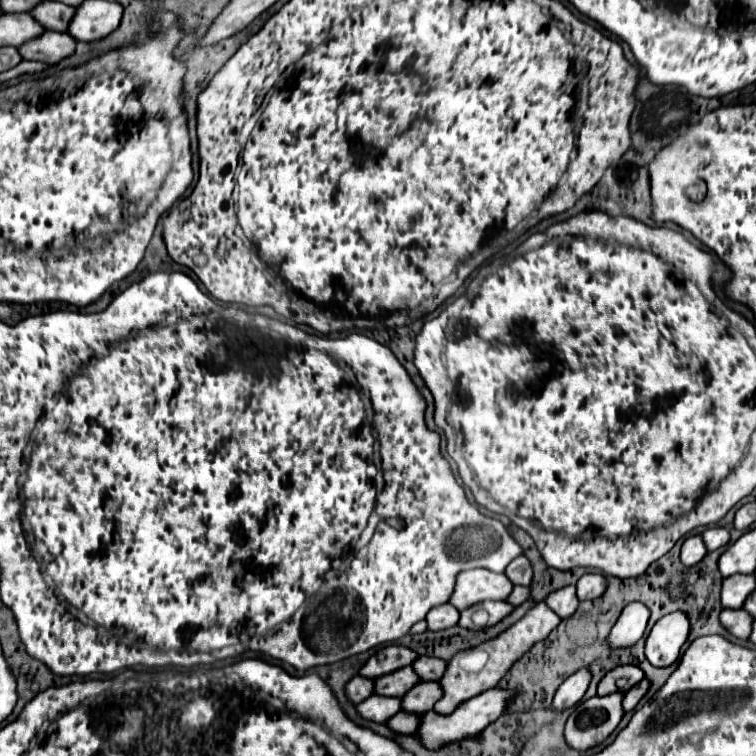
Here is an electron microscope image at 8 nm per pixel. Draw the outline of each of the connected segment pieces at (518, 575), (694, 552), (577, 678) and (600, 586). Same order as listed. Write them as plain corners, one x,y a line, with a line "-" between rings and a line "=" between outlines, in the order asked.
519,556
515,558
507,570
505,570
507,578
513,582
513,584
519,584
519,586
531,586
531,580
533,580
533,570
531,570
531,564
525,556
=
689,536
689,538
683,542
683,548
681,548
681,560
683,560
683,564
693,566
693,564
697,564
705,554
707,554
707,548
705,548
701,536
=
581,668
577,670
575,674
571,674
557,690
555,694
555,700
553,700
553,708
555,710
565,710
565,708
571,708
575,706
583,694
587,692
587,686
591,682
591,672
589,668
=
585,574
577,582
579,600
595,600
607,590
607,578
603,574

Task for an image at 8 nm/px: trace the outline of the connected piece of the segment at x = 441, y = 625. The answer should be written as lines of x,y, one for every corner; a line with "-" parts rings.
443,604
439,608
433,608
429,614
427,614
427,624
429,624
429,630
445,630
445,628
451,628
459,622
459,610
451,604

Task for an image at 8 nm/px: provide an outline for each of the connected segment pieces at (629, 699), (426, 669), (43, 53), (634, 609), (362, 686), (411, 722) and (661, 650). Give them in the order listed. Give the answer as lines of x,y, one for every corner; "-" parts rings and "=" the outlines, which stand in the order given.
643,678
643,680
641,680
639,684
635,684
629,692
625,692
625,712
633,710
633,708
637,706
637,702
647,694
649,686
651,686
651,682
649,682
647,678
=
421,656
421,658
415,660
413,668
421,676
421,680
441,680
445,670
447,670
447,662
441,660
441,658
=
47,30
39,40
31,40
31,44
23,44
19,54
23,60
41,60
47,64
57,64
69,58
75,52
77,40
69,34
=
641,602
627,604
609,634
609,646
611,648
633,646
643,636
647,620
649,620
649,608
645,604
=
355,676
349,684
347,684
347,696
349,696
349,700
351,702
355,702
355,704
359,704
359,702
363,702
365,698
369,698
371,694
373,694
373,684
375,680
369,680
369,678
363,678
363,676
=
401,710
399,714
395,714
387,724
391,730
401,732
401,734
415,734
419,730
421,724
421,714
413,714
413,712
405,712
=
681,610
657,620
645,642
645,656
653,666
671,666
689,636
689,616

